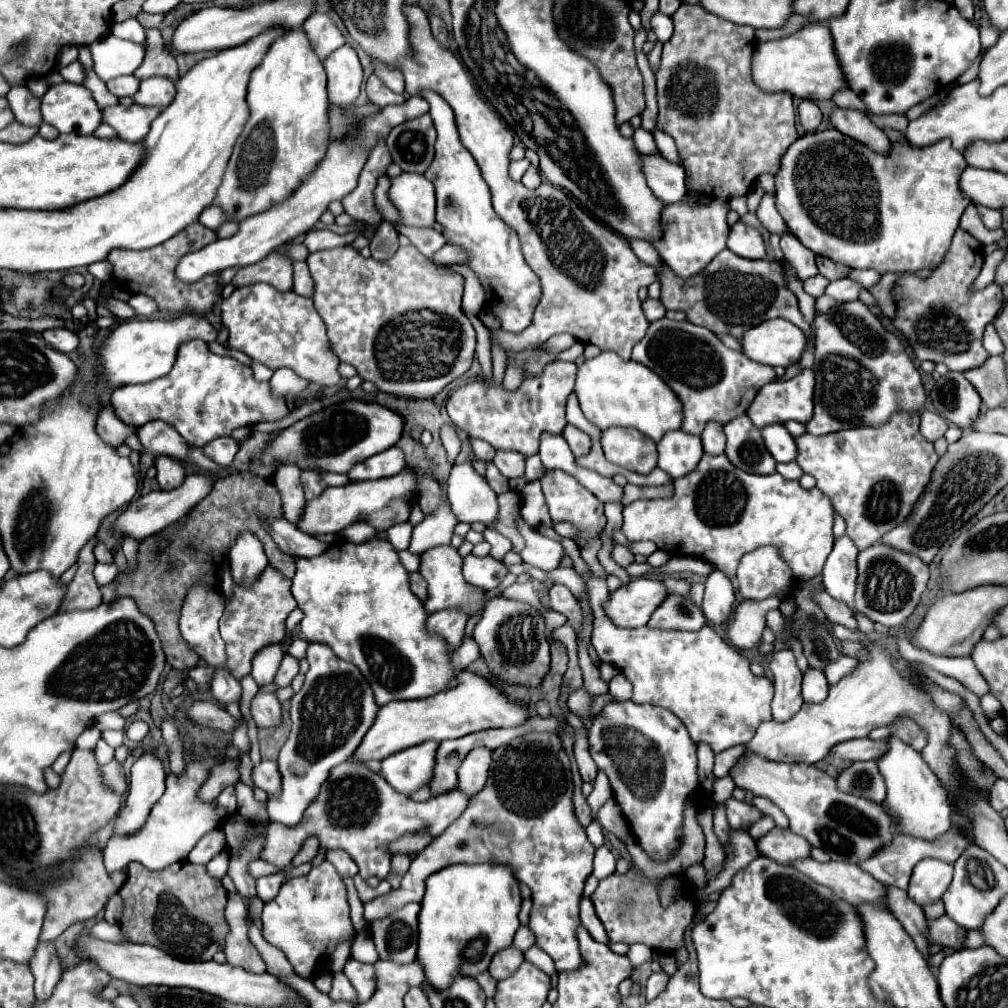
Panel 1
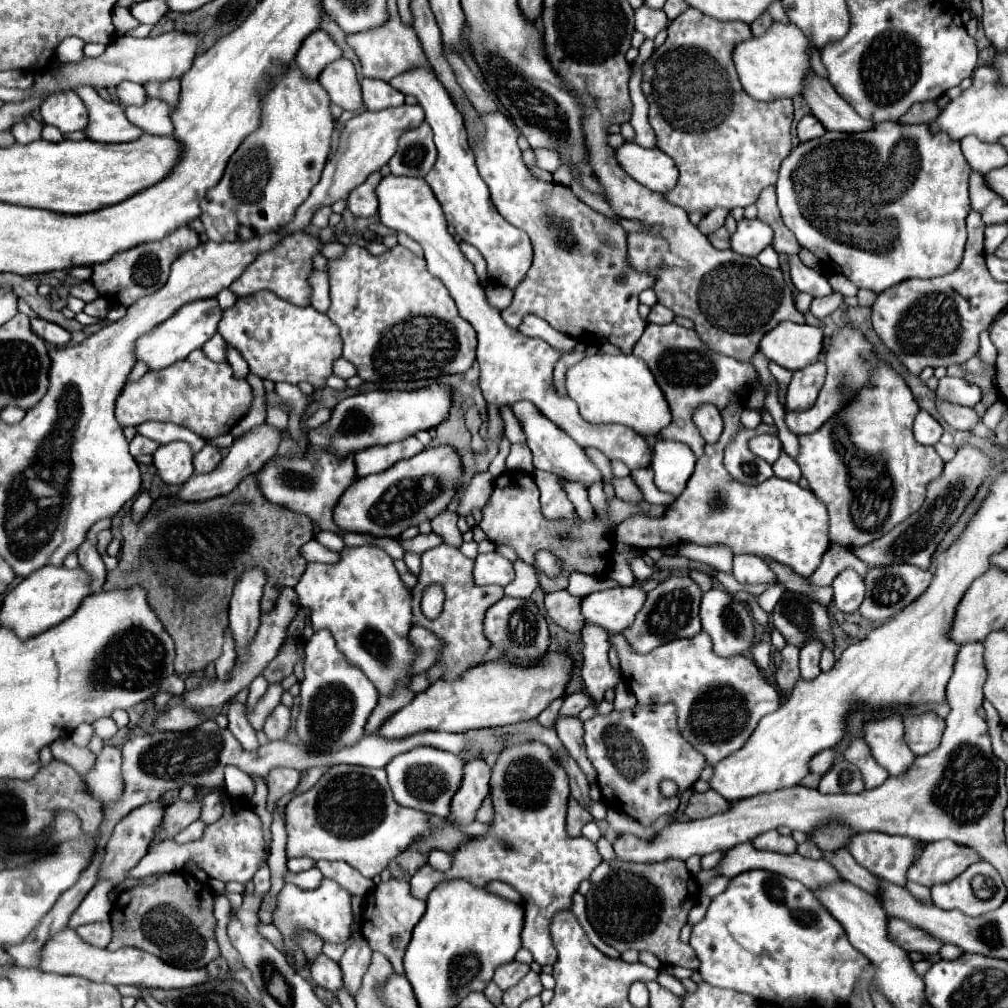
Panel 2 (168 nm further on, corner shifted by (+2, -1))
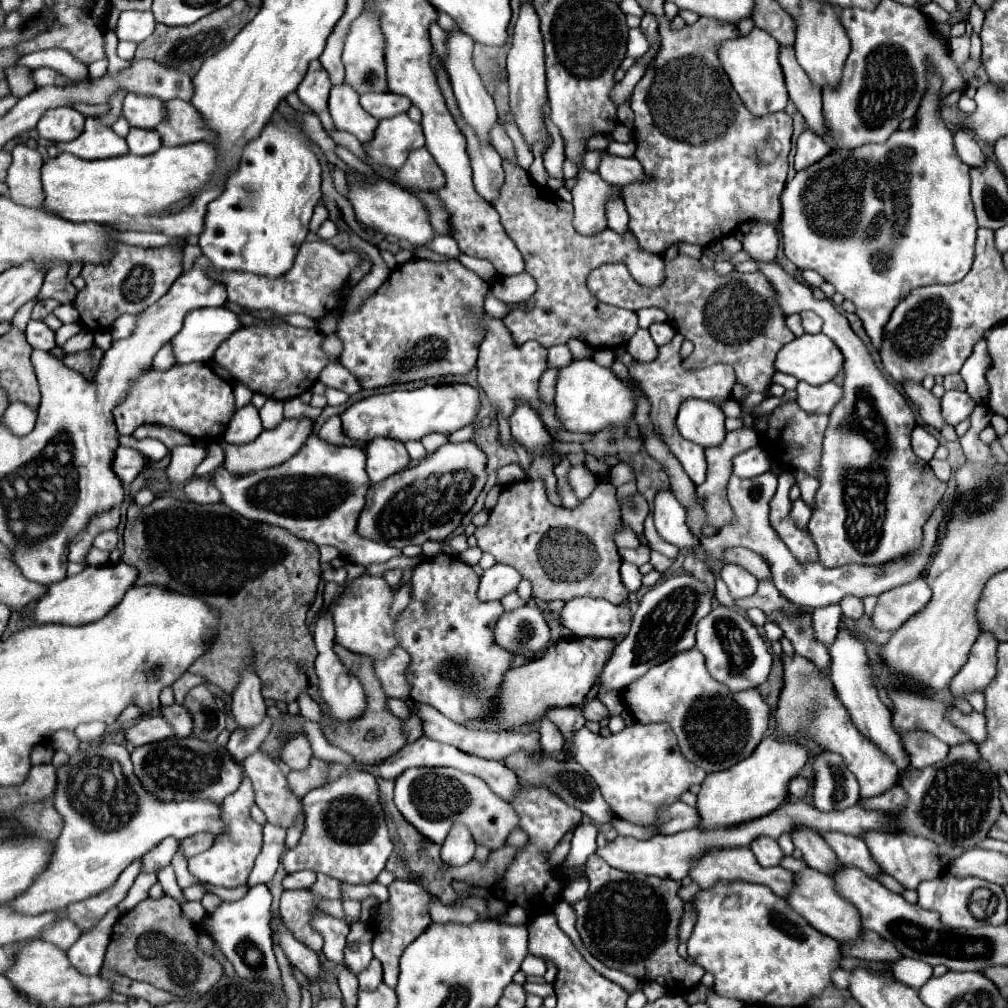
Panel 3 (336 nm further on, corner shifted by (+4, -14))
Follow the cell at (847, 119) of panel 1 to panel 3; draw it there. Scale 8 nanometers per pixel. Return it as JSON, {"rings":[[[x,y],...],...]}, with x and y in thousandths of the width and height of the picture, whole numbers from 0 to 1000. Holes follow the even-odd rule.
{"rings":[[[775,48],[773,62],[777,65],[783,99],[797,113],[803,129],[807,129],[809,133],[818,137],[820,125],[818,125],[818,115],[816,115],[816,107],[814,107],[814,89],[799,75],[797,67],[789,60],[787,48]]]}

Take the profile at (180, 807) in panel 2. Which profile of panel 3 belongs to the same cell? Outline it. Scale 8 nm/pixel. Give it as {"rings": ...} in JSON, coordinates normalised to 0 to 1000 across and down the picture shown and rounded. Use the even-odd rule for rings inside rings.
{"rings":[[[166,831],[162,833],[162,837],[156,837],[154,841],[150,841],[150,845],[146,845],[146,849],[140,851],[142,865],[158,865],[162,859],[170,855],[176,841],[178,841],[178,835],[174,831]]]}

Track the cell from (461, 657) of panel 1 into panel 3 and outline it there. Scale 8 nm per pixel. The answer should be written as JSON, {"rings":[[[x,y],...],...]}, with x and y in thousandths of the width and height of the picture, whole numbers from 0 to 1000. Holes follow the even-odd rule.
{"rings":[[[386,692],[386,702],[388,702],[388,706],[396,708],[396,712],[406,712],[408,710],[404,696],[398,694],[398,692]]]}

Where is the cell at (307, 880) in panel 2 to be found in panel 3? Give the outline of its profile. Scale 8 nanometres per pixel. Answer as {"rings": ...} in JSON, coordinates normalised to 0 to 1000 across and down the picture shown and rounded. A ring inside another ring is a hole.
{"rings":[[[314,893],[314,901],[328,907],[328,909],[336,909],[336,911],[342,911],[340,909],[340,901],[338,901],[338,893]]]}

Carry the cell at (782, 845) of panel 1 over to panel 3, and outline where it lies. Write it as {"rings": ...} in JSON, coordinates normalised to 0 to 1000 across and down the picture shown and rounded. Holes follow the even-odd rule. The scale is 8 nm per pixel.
{"rings":[[[761,829],[747,833],[743,841],[745,841],[745,845],[749,847],[749,851],[755,859],[773,859],[777,849],[779,849],[777,843],[773,841],[773,837],[769,833],[761,831]]]}

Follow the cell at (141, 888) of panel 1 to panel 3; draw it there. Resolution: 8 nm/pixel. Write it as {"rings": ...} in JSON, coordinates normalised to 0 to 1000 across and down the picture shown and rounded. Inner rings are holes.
{"rings":[[[166,887],[156,893],[146,891],[132,903],[118,909],[112,919],[102,960],[114,962],[130,972],[148,974],[154,980],[172,984],[176,988],[186,984],[203,986],[221,968],[219,956],[197,940],[195,919],[182,909],[178,895]]]}

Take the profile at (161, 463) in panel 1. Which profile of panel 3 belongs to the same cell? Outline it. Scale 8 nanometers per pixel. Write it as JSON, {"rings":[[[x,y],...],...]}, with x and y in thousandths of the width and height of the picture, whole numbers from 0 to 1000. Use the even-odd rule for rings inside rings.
{"rings":[[[174,442],[170,446],[170,458],[166,462],[166,476],[170,480],[182,480],[188,474],[191,474],[195,460],[203,454],[203,444],[201,442]]]}

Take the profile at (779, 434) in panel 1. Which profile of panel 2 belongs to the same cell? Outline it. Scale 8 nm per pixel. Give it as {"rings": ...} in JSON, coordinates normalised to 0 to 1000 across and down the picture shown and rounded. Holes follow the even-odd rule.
{"rings":[[[753,432],[743,438],[743,445],[761,459],[769,459],[775,451],[775,438],[769,432]]]}

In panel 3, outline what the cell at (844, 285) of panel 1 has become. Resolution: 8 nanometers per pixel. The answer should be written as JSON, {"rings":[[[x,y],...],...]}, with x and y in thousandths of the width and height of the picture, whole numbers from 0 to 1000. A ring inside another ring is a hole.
{"rings":[[[795,310],[795,315],[797,315],[797,325],[801,331],[813,331],[814,329],[816,317],[809,310]]]}

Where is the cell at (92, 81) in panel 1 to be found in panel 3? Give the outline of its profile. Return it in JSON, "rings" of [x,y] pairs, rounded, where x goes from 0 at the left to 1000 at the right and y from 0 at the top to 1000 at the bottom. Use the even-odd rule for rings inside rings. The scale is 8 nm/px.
{"rings":[[[49,48],[49,50],[39,50],[33,54],[27,54],[19,60],[19,63],[27,65],[31,69],[47,65],[59,73],[73,78],[82,78],[87,75],[86,65],[80,60],[76,60],[68,50],[63,50],[63,48]]]}

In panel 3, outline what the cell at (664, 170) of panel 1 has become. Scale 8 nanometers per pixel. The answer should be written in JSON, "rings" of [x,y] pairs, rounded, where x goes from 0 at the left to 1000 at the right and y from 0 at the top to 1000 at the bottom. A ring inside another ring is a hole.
{"rings":[[[600,153],[594,165],[594,173],[600,181],[620,187],[624,183],[630,181],[638,181],[644,179],[638,165],[634,163],[632,157],[616,157],[616,155],[608,155],[608,153]]]}

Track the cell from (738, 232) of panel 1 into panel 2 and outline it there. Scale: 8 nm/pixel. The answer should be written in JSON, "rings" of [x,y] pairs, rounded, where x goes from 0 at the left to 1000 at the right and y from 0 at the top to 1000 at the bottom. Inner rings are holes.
{"rings":[[[735,217],[725,235],[725,247],[739,255],[751,255],[767,239],[767,227],[755,217]]]}

